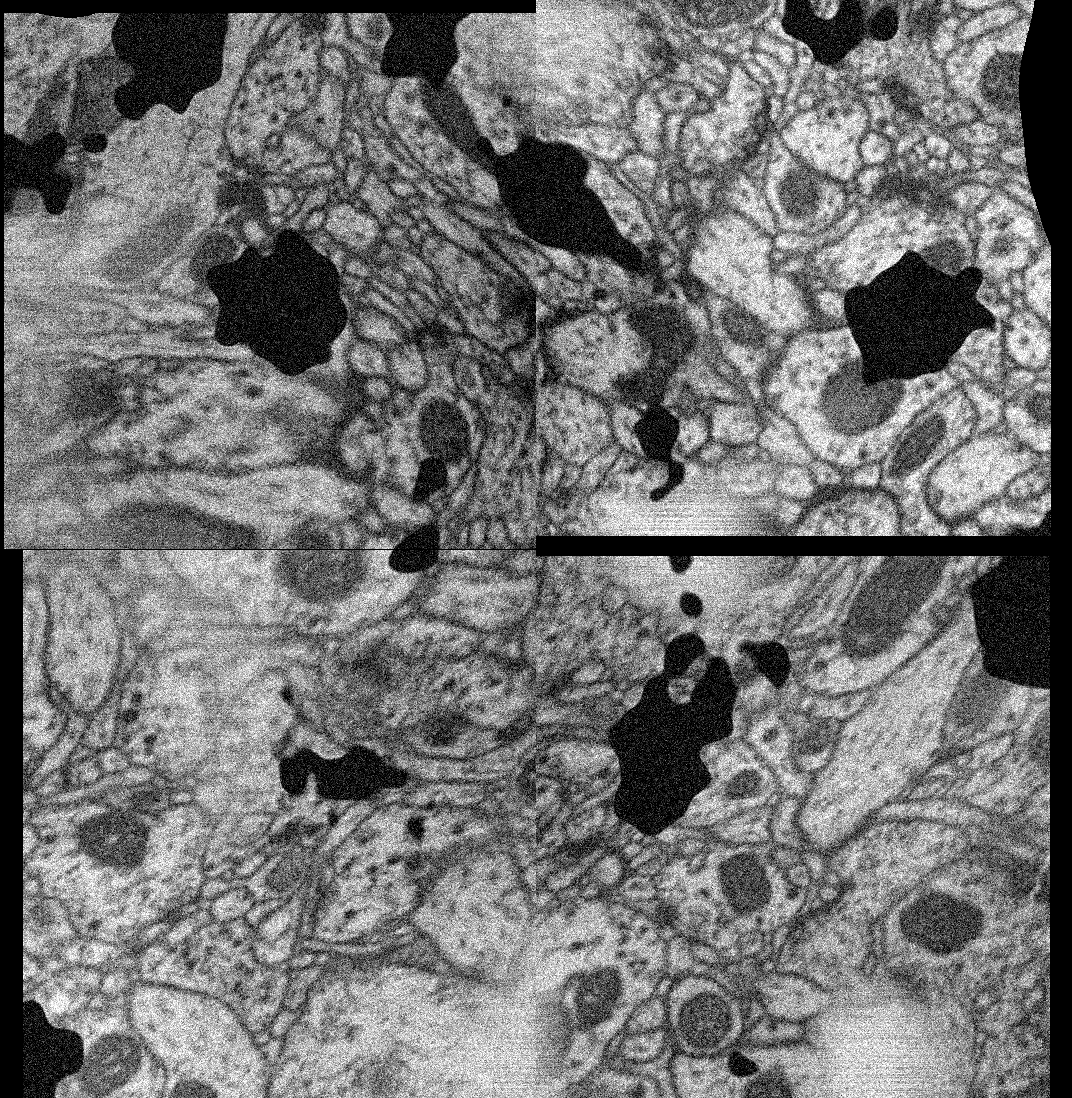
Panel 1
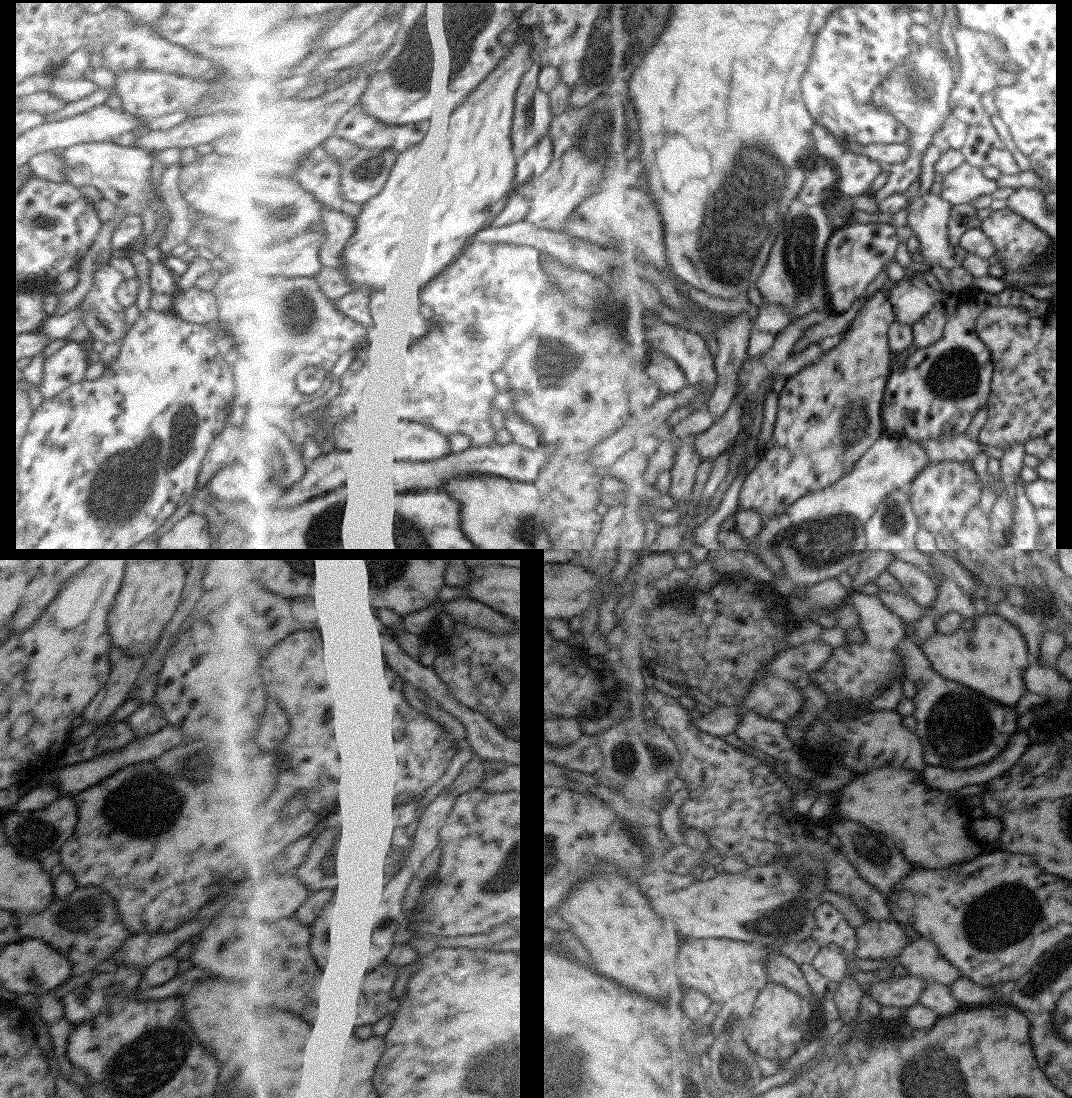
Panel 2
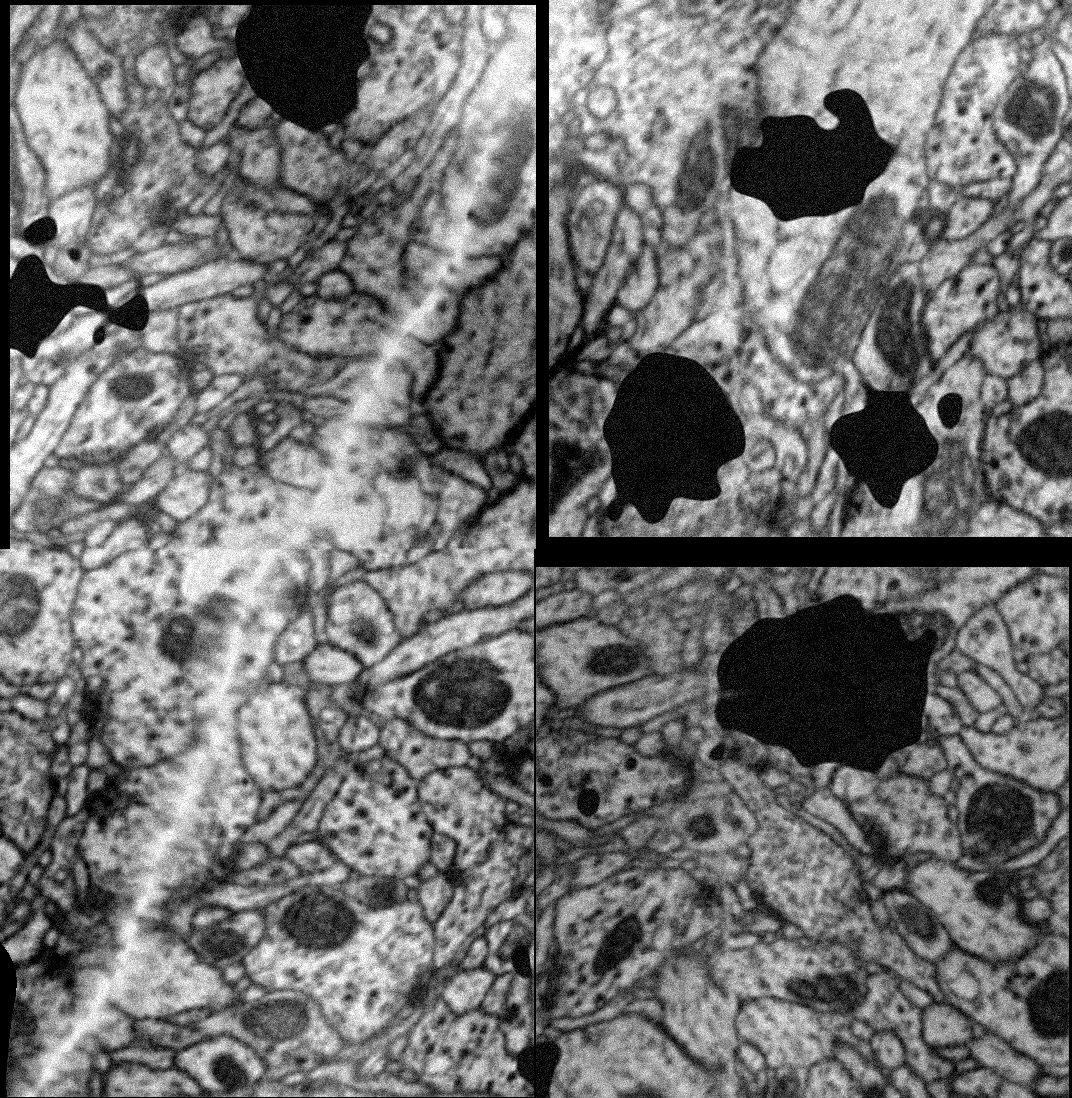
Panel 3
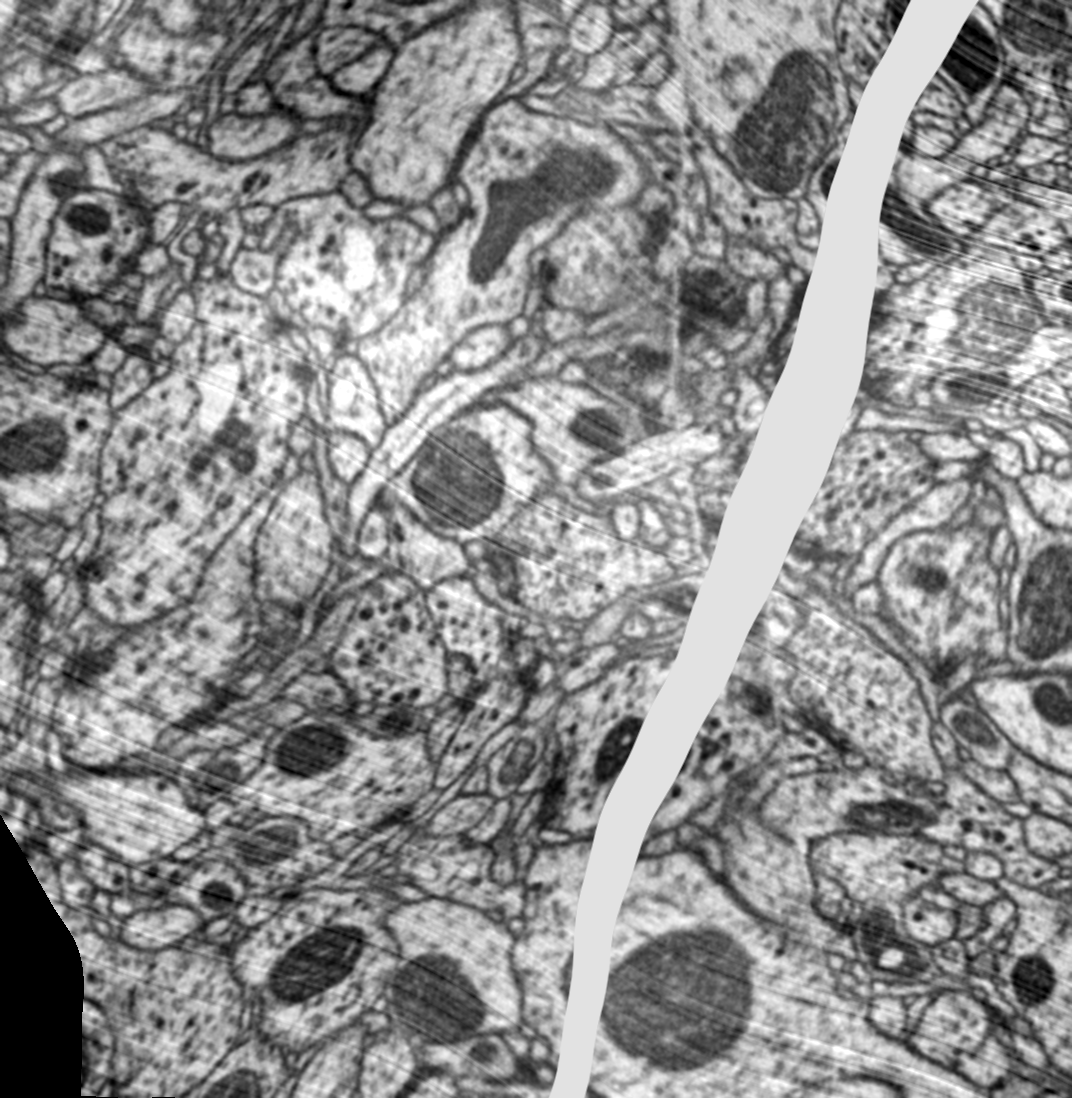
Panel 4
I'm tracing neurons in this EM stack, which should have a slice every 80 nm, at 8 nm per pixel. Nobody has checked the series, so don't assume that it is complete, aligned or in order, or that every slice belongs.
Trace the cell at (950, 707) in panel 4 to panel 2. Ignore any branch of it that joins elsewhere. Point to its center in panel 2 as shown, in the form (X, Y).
(879, 864)

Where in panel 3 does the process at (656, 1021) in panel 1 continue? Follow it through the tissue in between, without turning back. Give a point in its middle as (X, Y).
(297, 639)

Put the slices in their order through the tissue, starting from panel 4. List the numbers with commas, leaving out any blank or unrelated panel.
4, 3, 2, 1

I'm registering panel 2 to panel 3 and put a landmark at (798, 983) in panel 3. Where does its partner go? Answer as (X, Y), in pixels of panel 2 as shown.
(739, 920)

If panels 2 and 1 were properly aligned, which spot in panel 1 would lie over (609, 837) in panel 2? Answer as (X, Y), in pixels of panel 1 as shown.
(496, 841)

